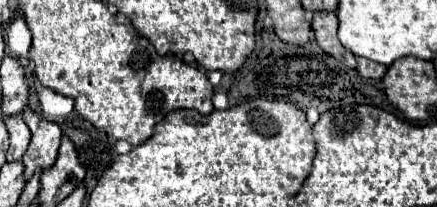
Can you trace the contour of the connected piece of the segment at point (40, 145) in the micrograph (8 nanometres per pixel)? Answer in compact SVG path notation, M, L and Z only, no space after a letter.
M25 107L23 111L23 119L27 127L31 129L31 143L23 155L23 165L25 165L23 177L25 181L29 181L35 169L45 171L47 167L55 163L59 143L61 143L61 129L57 123L45 121L37 113L33 113L29 107Z

